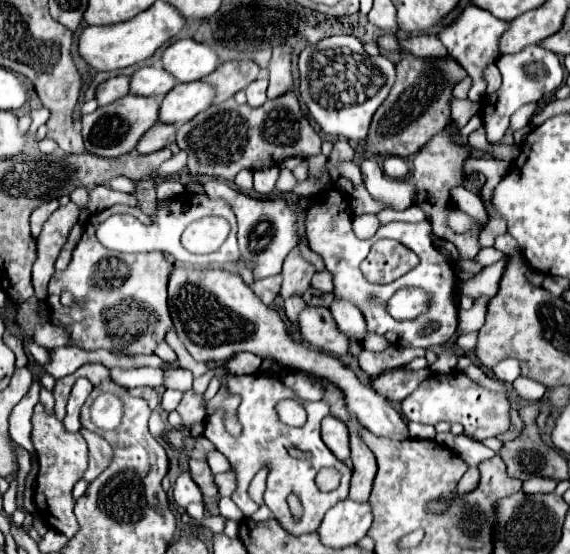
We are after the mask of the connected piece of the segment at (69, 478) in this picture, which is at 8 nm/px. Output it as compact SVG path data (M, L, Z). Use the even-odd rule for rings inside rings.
M39 402L35 406L33 414L33 434L31 440L37 448L39 458L39 478L37 478L37 490L35 490L35 506L41 514L45 514L47 524L63 532L65 536L75 536L77 532L77 520L73 514L73 496L71 490L77 480L81 480L85 468L87 468L87 442L81 436L81 432L67 432L63 422L55 414L47 414L45 406Z

